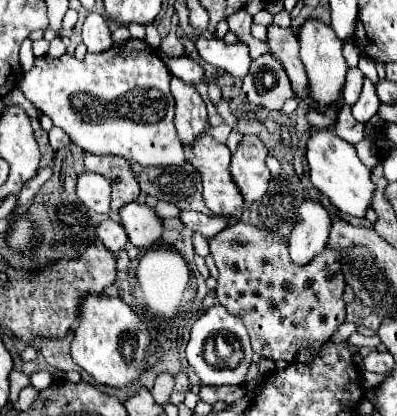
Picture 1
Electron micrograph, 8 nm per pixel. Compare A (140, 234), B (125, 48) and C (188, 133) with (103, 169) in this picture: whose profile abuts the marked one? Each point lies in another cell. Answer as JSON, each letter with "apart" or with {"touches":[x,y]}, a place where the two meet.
{"A":{"touches":[126,204]},"B":{"touches":[109,154]},"C":"apart"}

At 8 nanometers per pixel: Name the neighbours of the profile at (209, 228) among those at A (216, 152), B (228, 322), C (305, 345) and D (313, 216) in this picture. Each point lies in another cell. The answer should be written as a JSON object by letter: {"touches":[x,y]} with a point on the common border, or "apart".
{"A":{"touches":[221,216]},"B":"apart","C":{"touches":[220,231]},"D":"apart"}

